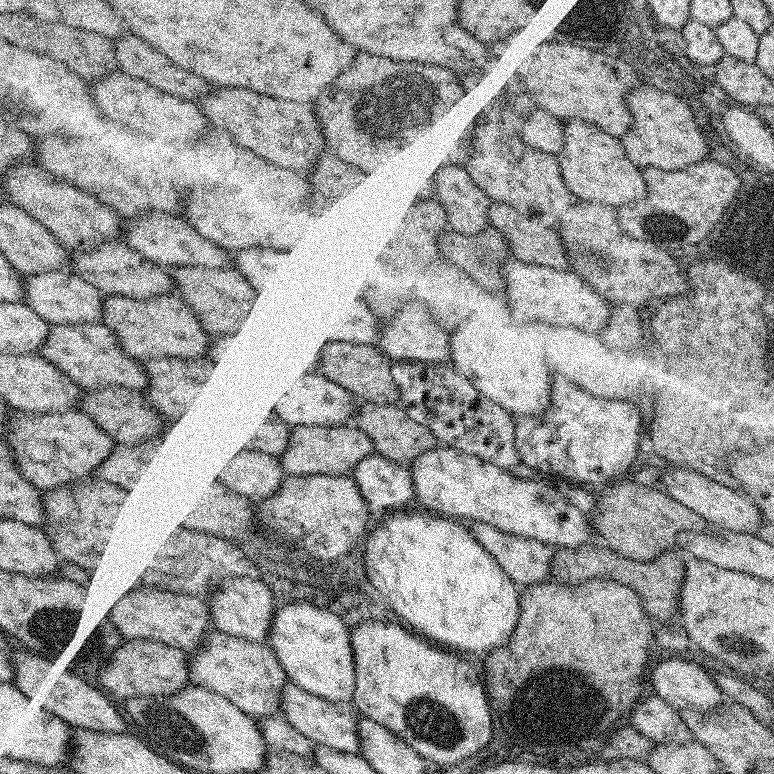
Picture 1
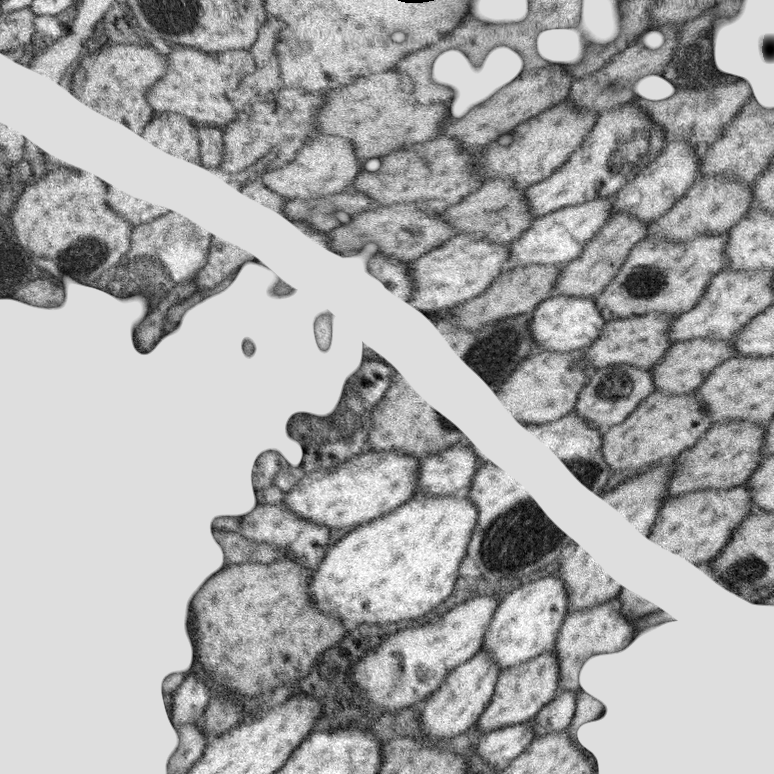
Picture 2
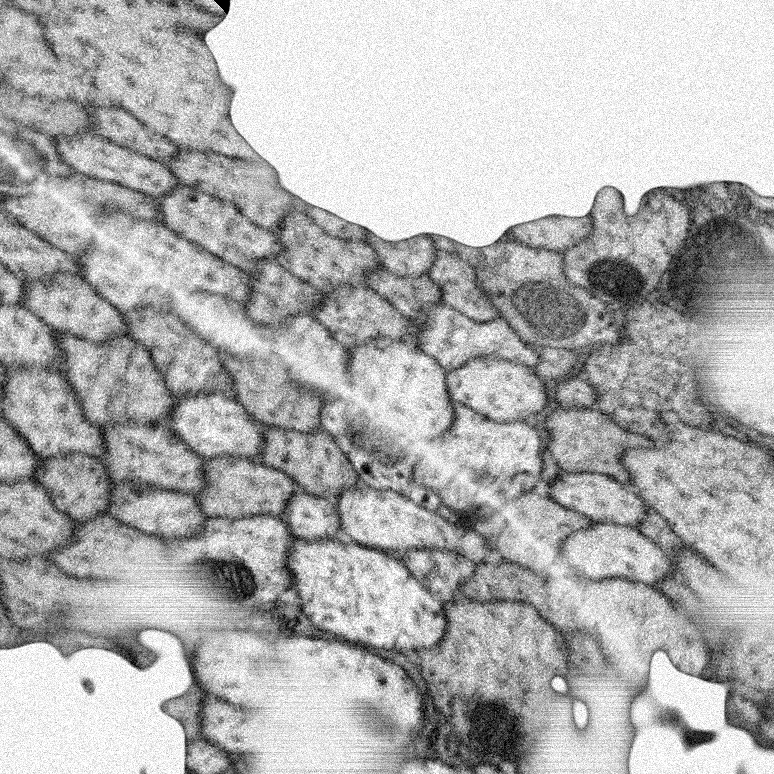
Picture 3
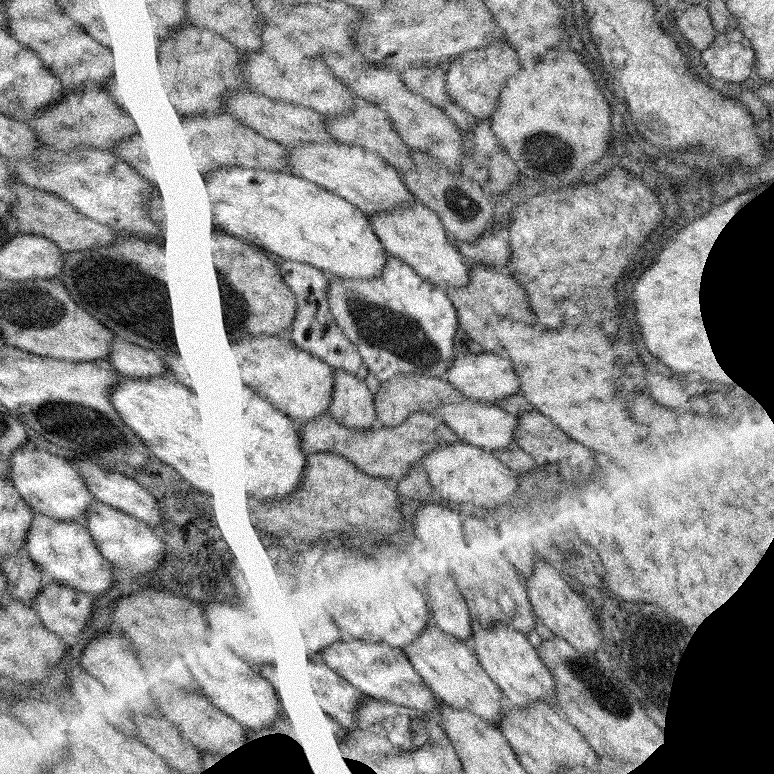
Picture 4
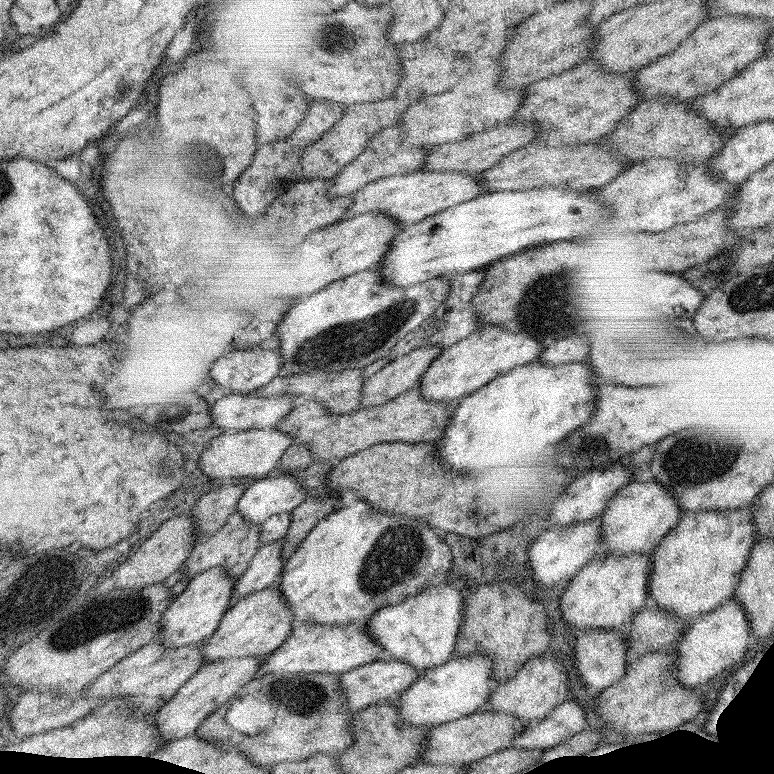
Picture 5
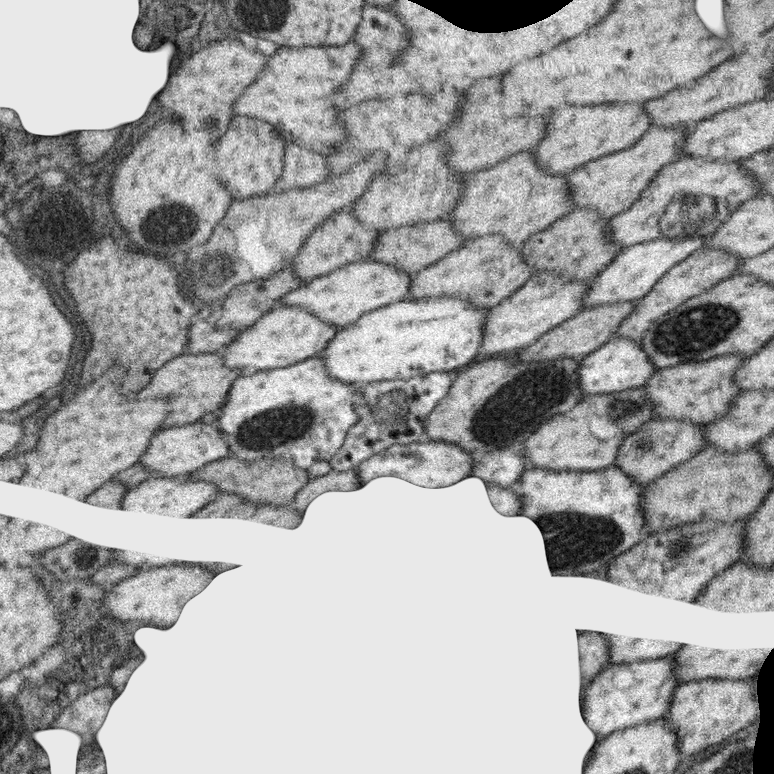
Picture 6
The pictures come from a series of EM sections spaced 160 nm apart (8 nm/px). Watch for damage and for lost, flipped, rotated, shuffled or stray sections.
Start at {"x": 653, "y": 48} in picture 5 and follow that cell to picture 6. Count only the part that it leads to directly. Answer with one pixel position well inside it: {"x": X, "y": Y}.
{"x": 578, "y": 134}

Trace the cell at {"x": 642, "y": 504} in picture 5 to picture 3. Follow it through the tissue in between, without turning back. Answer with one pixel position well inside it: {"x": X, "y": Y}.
{"x": 235, "y": 666}

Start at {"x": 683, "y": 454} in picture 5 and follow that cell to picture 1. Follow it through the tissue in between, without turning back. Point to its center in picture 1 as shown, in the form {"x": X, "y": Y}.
{"x": 241, "y": 605}

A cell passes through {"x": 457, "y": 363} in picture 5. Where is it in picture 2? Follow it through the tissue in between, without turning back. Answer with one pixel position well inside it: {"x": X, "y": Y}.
{"x": 352, "y": 495}

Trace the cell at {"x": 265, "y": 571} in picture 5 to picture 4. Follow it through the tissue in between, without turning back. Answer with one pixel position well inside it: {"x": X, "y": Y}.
{"x": 450, "y": 611}

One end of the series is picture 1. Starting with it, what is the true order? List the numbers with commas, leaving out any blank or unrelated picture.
1, 3, 2, 6, 4, 5

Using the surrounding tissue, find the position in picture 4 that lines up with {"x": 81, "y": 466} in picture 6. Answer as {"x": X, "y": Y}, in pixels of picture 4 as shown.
{"x": 605, "y": 419}

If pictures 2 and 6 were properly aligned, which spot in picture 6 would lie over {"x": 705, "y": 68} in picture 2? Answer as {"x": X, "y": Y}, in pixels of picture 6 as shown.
{"x": 770, "y": 157}

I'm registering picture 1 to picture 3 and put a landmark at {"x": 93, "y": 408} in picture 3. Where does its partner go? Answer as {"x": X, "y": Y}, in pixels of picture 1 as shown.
{"x": 103, "y": 338}

